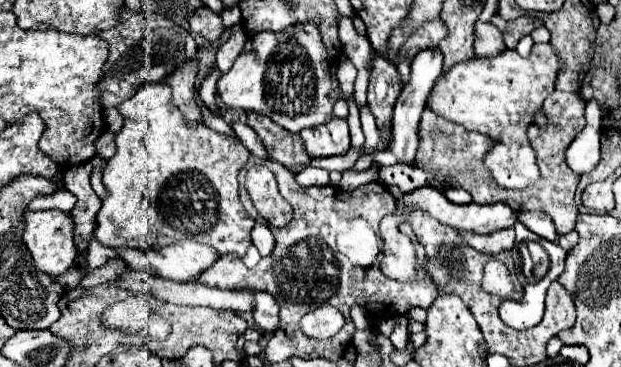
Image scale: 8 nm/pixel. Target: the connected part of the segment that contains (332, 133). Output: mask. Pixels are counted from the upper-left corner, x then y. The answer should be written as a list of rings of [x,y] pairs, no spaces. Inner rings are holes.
[[[333,117],[325,125],[303,129],[299,135],[303,139],[303,149],[309,153],[309,157],[345,155],[351,147],[349,125],[345,119],[337,119],[337,117]]]

